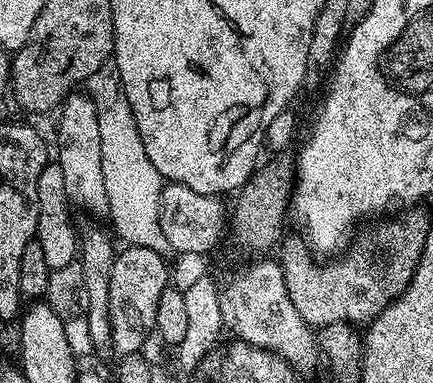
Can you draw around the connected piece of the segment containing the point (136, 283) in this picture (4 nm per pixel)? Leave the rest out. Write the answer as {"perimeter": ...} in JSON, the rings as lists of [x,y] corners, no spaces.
{"perimeter":[[[125,246],[112,261],[110,269],[110,289],[108,290],[108,312],[110,313],[110,329],[112,330],[111,350],[116,350],[117,356],[129,355],[140,351],[156,330],[156,306],[158,297],[170,285],[168,279],[168,263],[165,256],[154,249],[145,247]]]}

